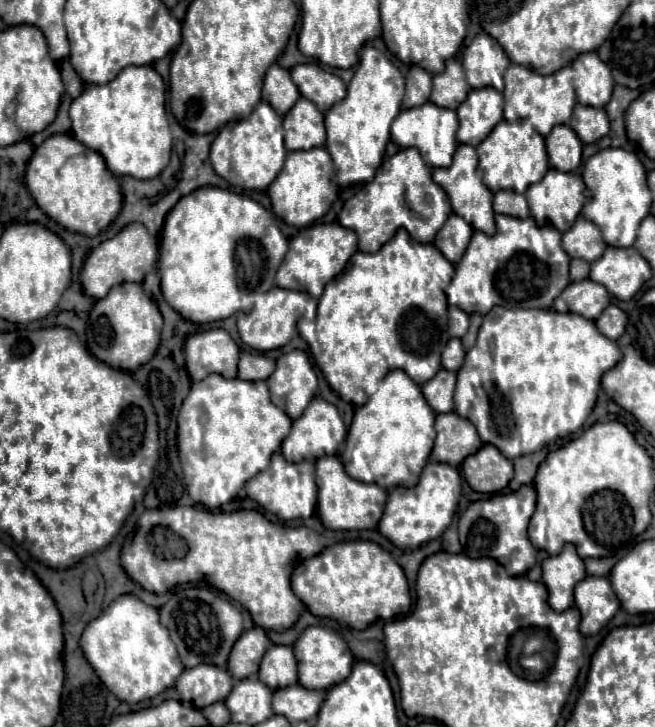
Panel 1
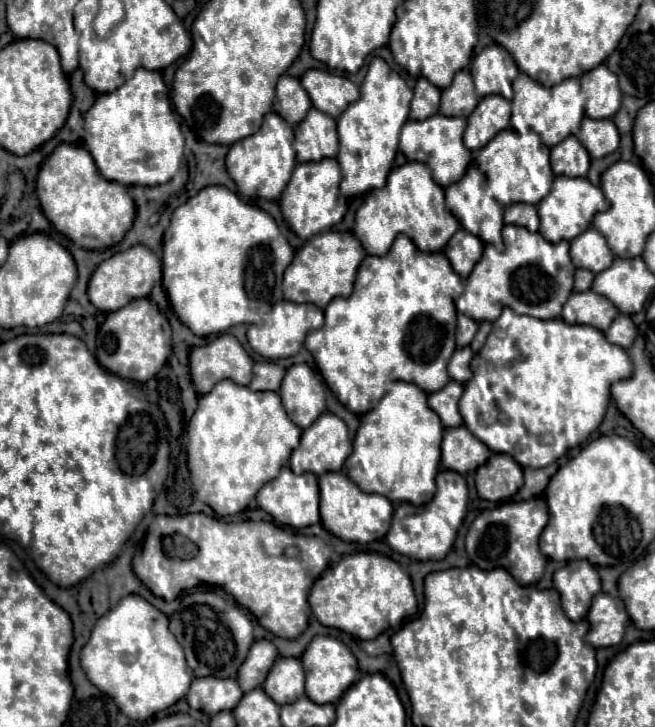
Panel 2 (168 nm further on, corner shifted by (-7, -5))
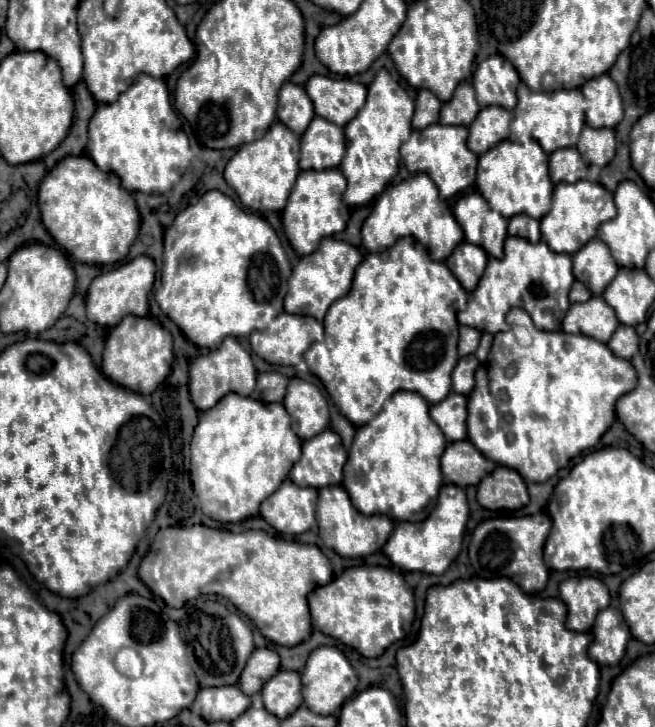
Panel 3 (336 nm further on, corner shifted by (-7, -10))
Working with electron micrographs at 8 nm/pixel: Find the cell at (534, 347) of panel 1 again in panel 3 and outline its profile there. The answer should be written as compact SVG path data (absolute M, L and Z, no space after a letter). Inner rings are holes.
M511 308L507 324L511 326L507 332L494 335L491 354L487 358L487 376L483 364L477 372L477 386L467 398L469 440L489 460L517 470L525 482L547 482L565 468L571 458L601 440L615 420L615 402L635 388L637 372L629 360L619 360L605 344L599 344L589 336L567 334L561 330L537 330L523 308ZM521 330L529 334L527 342L523 340Z

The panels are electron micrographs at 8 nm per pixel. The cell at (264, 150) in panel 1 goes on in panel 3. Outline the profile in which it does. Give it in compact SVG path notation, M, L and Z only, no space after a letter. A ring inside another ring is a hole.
M275 122L269 132L255 142L243 144L227 162L225 180L237 192L239 202L255 212L279 212L285 208L299 174L299 136L283 122Z

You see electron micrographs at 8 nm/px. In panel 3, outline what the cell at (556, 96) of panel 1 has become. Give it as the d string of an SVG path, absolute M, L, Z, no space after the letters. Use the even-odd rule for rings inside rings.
M521 84L517 88L517 100L512 121L520 121L520 123L511 123L511 133L507 140L523 145L529 143L529 140L535 140L541 144L541 148L547 154L551 154L559 148L569 148L569 146L577 144L579 132L583 130L583 124L585 124L585 114L583 114L583 106L581 106L583 94L579 90L533 92L525 84ZM527 128L531 134L527 132Z

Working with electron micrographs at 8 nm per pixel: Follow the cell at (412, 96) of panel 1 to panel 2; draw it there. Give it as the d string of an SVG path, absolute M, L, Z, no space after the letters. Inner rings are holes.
M423 77L417 79L409 119L427 119L427 115L435 115L439 111L439 97L441 91L433 83Z

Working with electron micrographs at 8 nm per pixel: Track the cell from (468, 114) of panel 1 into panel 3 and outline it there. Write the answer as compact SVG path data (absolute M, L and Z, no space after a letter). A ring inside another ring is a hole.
M487 106L479 112L479 116L469 126L469 140L467 146L475 154L483 154L495 144L509 138L509 126L513 120L513 112L499 108L499 106Z

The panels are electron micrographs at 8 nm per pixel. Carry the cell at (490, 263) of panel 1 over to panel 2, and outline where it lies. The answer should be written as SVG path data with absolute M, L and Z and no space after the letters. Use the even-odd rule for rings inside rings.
M505 225L503 227L505 249L497 251L493 245L485 245L483 257L473 267L465 281L465 291L457 299L457 311L471 315L475 321L495 321L503 307L511 307L515 313L557 319L561 317L563 303L573 291L575 267L569 257L569 243L551 243L541 233L531 233L527 227Z

